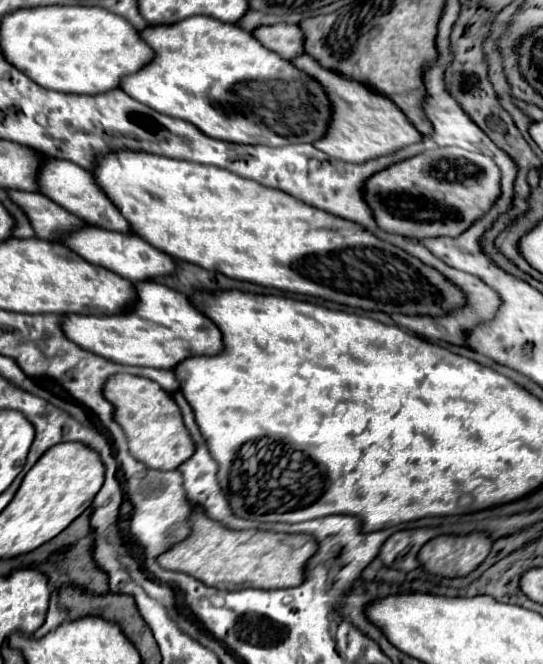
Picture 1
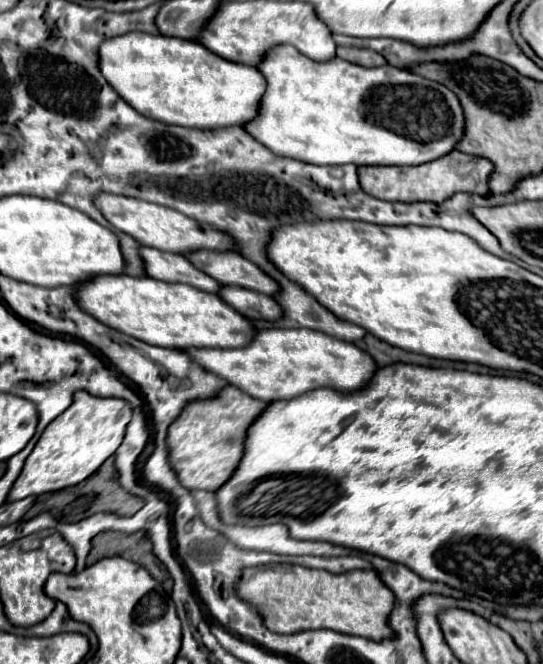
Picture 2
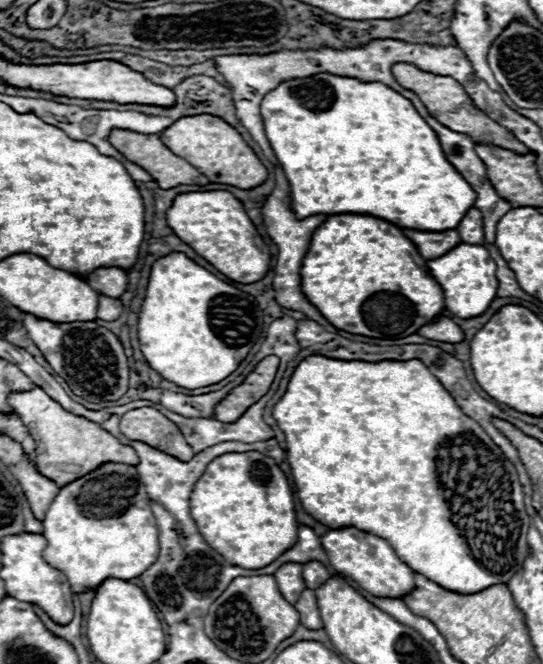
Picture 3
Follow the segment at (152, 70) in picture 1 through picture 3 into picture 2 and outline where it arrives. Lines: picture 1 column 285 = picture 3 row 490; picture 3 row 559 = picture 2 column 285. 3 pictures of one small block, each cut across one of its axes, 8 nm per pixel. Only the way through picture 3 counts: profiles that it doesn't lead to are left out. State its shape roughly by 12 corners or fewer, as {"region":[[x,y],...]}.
{"region":[[276,46],[242,128],[278,156],[418,166],[454,150],[452,90]]}

